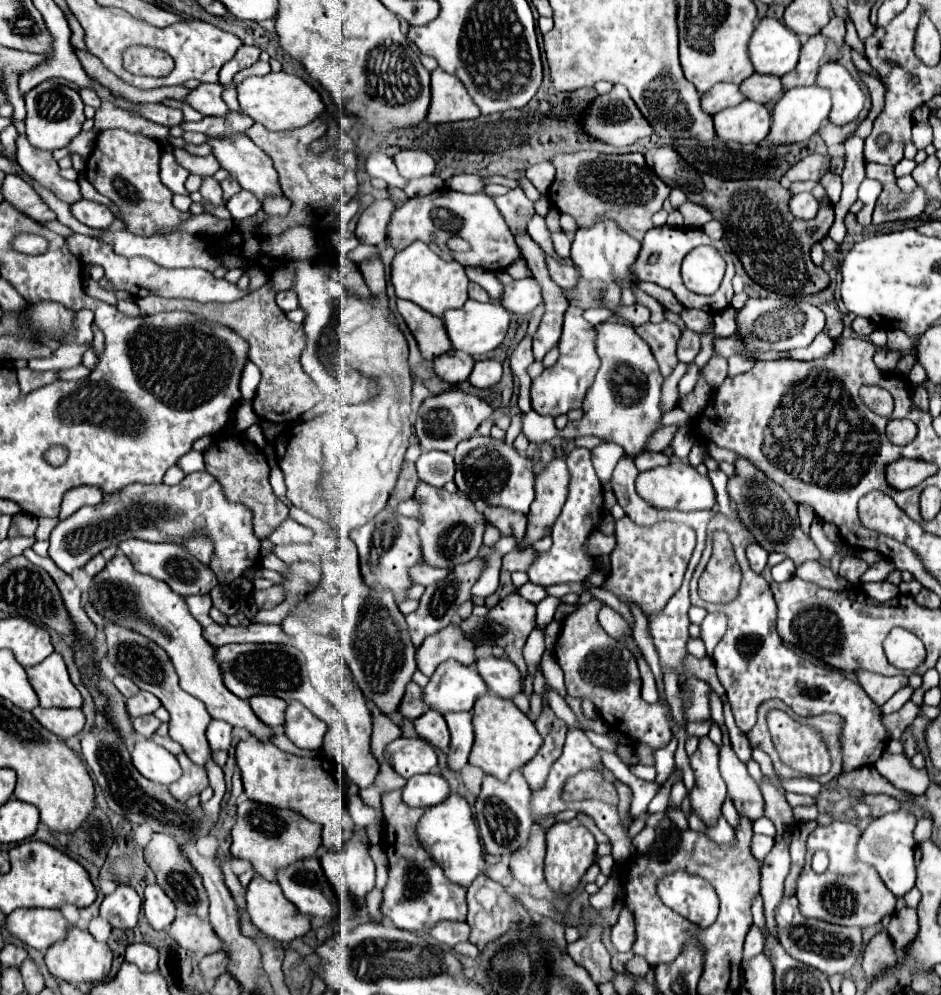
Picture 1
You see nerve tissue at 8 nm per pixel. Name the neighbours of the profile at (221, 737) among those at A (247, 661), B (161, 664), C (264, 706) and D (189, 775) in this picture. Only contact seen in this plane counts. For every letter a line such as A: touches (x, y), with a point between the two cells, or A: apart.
A: apart
B: touches (207, 738)
C: apart
D: apart

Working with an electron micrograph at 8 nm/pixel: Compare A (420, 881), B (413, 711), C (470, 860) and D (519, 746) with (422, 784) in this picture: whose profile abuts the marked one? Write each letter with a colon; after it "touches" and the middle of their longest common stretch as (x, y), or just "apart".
A: touches (408, 803)
B: apart
C: touches (438, 803)
D: apart

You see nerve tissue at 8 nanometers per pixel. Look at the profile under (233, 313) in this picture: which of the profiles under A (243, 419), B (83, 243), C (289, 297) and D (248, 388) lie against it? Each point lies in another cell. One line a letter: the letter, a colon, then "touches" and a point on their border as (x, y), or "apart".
A: touches (256, 415)
B: touches (193, 299)
C: touches (277, 304)
D: touches (260, 375)

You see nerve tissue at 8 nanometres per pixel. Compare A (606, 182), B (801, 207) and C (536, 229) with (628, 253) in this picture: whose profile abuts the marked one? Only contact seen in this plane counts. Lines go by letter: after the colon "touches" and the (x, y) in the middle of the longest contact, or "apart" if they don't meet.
A: touches (616, 226)
B: apart
C: touches (573, 262)

